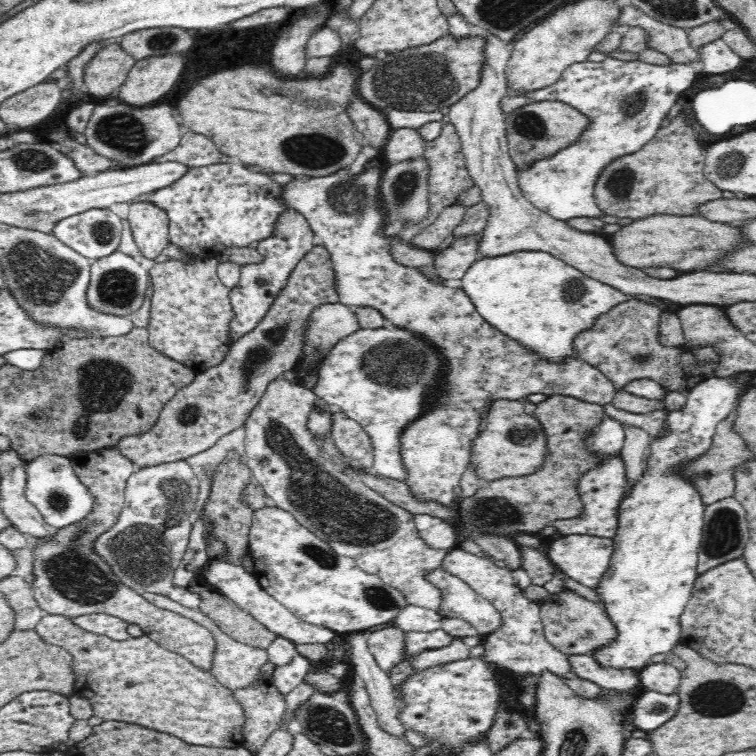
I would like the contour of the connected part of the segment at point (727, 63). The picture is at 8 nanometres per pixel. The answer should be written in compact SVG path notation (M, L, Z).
M721 38L703 44L699 51L704 72L710 74L722 74L734 70L740 66L740 62L744 62L743 58L732 51Z

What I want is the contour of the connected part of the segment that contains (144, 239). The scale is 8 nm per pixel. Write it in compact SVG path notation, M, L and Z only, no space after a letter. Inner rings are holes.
M152 202L130 204L127 217L133 238L142 256L155 259L169 243L169 218Z

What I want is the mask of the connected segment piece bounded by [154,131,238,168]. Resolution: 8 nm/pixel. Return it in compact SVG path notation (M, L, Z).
M188 131L181 137L181 144L178 147L154 159L156 163L168 161L198 168L198 166L210 166L218 162L237 162L238 160L222 154L206 136Z

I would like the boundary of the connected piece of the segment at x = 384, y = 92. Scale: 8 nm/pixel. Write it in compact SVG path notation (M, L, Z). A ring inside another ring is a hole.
M448 34L430 44L389 53L390 56L386 56L384 62L378 62L376 66L373 65L368 72L364 72L360 76L360 82L358 82L358 90L362 94L360 98L381 112L388 109L404 112L427 112L440 111L444 107L450 107L480 85L482 67L485 64L486 39L484 37L478 35L458 39L458 37Z

